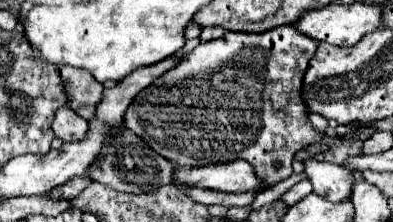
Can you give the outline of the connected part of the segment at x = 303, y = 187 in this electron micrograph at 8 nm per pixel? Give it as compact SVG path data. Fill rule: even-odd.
M302 180L296 186L292 186L280 200L286 202L286 206L294 206L296 202L300 202L302 198L306 198L306 194L313 192L313 187L310 180Z

